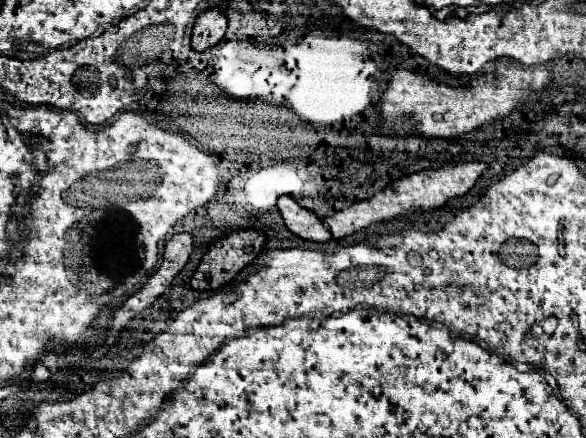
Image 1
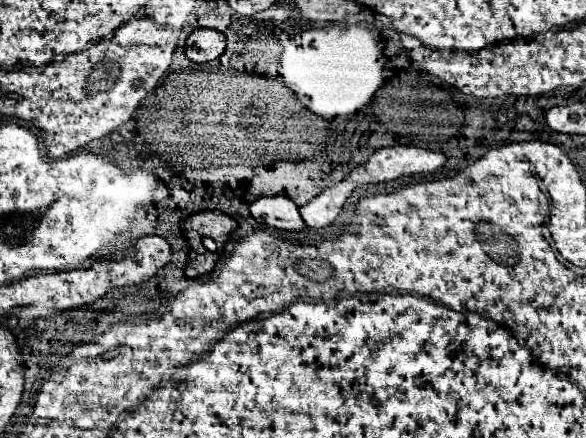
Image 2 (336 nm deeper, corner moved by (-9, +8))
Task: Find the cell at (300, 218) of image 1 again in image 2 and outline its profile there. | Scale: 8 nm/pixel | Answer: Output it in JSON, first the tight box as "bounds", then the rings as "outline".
{"bounds":[249,195,305,231],"outline":[[[283,195],[261,197],[249,205],[249,211],[259,223],[265,223],[269,227],[285,231],[301,231],[305,227],[299,207],[289,197]]]}

